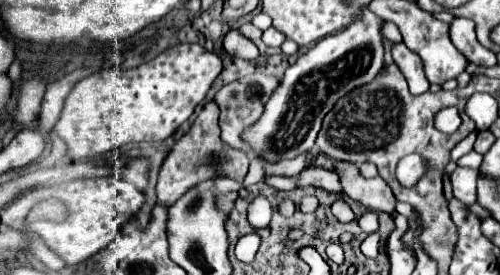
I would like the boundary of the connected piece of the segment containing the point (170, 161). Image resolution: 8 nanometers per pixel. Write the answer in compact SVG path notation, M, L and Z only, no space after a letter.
M208 101L202 111L198 113L198 117L194 119L192 127L188 129L188 133L184 133L174 147L170 149L170 153L166 155L160 173L158 173L158 183L156 183L156 197L158 197L158 205L170 207L174 205L190 187L198 185L200 181L212 179L216 175L214 165L206 165L210 163L214 157L222 157L222 163L226 163L226 175L236 179L238 183L244 181L246 173L248 173L248 157L244 151L232 151L232 147L228 147L226 143L222 143L220 139L220 127L218 127L218 105L214 101Z

